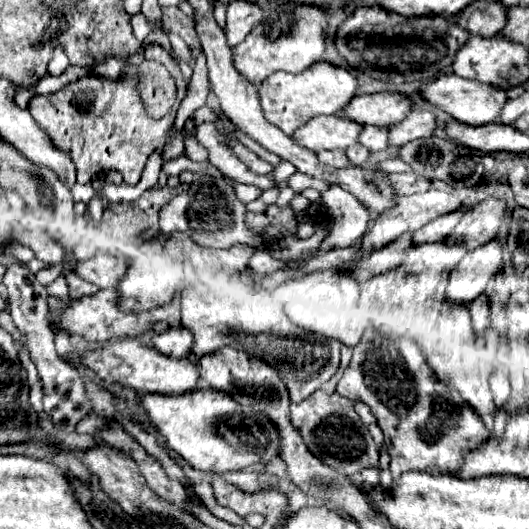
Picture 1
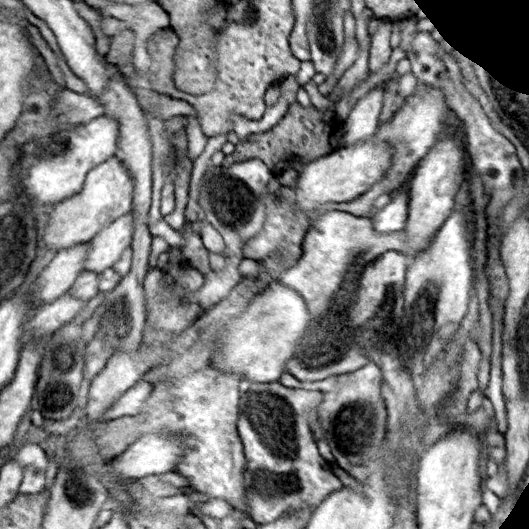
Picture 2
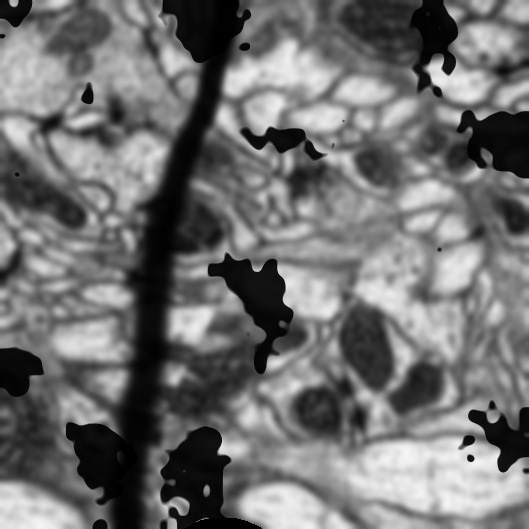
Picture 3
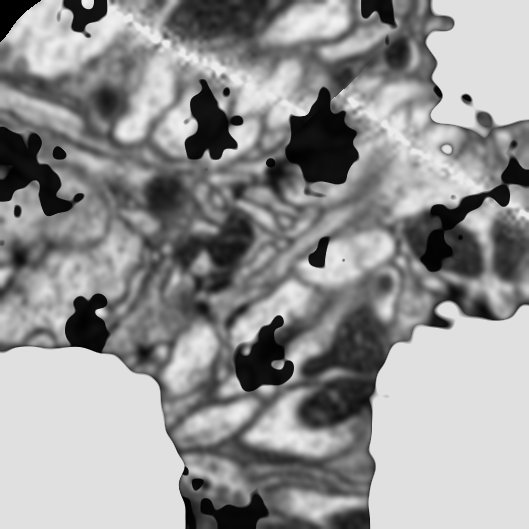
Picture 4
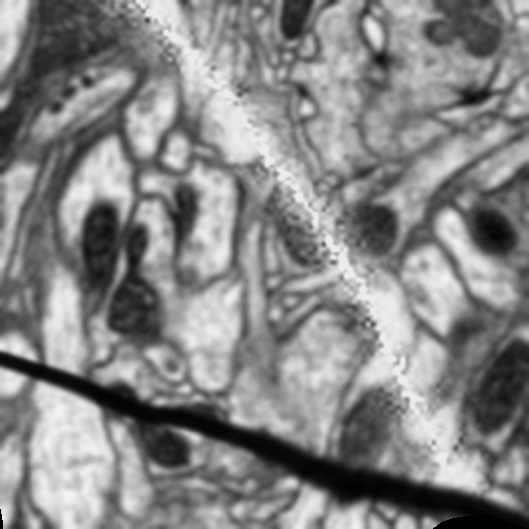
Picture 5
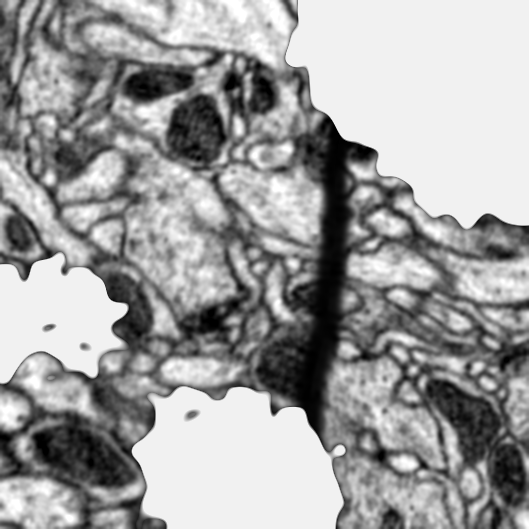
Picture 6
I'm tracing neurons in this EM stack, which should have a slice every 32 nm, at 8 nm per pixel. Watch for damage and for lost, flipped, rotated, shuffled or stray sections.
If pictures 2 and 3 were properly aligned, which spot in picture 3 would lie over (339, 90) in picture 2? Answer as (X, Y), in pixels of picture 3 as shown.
(106, 259)

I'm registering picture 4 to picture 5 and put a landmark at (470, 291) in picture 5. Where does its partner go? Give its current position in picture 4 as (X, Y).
(170, 103)

